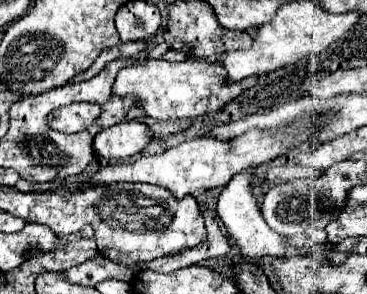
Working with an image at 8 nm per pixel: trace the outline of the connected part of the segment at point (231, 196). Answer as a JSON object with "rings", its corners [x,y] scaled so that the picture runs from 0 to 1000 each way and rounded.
{"rings":[[[681,582],[649,588],[649,595],[610,636],[610,650],[605,650],[599,677],[594,677],[594,731],[599,731],[599,745],[610,752],[610,765],[616,765],[616,779],[621,779],[621,793],[627,793],[627,806],[632,806],[632,820],[649,833],[649,847],[654,847],[654,861],[659,861],[665,874],[692,881],[692,874],[719,874],[719,867],[730,867],[730,874],[796,874],[796,867],[877,861],[877,867],[894,874],[894,888],[905,888],[905,895],[932,895],[932,888],[954,867],[954,861],[921,861],[916,847],[905,847],[899,827],[861,833],[861,840],[850,840],[845,854],[812,854],[812,847],[801,847],[801,840],[785,847],[785,840],[774,833],[774,827],[779,827],[779,806],[763,799],[763,793],[752,793],[752,786],[741,786],[741,779],[730,772],[730,759],[719,752],[719,738],[714,738],[714,724],[708,724],[708,711],[703,711],[703,697],[698,697],[698,677],[692,677],[692,663],[687,663],[687,629],[681,629],[681,616],[687,616],[687,588],[681,588]]]}

